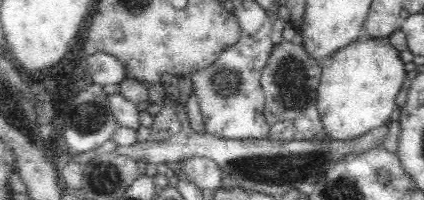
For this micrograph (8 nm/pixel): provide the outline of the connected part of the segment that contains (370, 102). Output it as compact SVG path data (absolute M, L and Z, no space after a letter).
M382 41L354 42L321 64L316 109L327 140L354 141L385 124L397 108L396 95L407 72L394 48Z

